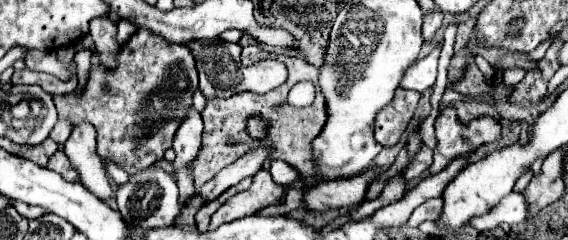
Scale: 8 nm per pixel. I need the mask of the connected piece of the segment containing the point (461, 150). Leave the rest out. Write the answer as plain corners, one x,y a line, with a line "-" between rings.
446,108
436,118
438,148
434,150
434,164
430,166
430,172
438,174
458,156
468,156
480,146
496,142
500,138
500,130
500,124
490,116
476,118
468,126
464,126
460,124
456,110

